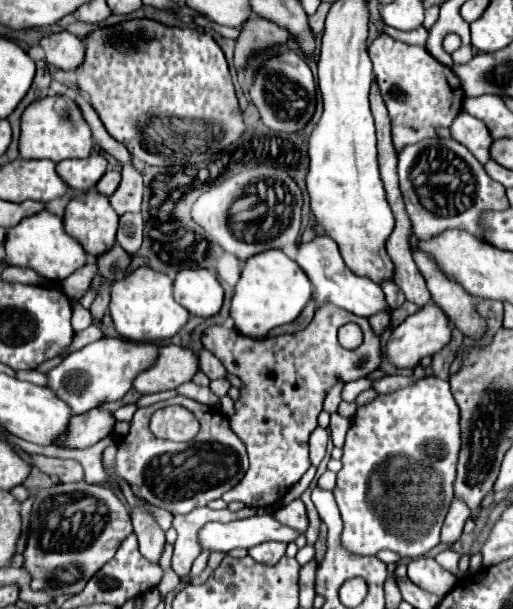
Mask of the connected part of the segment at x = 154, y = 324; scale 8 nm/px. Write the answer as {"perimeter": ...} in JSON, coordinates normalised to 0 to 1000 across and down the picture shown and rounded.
{"perimeter":[[[273,437],[257,450],[226,460],[214,473],[214,489],[214,516],[226,545],[257,562],[312,562],[335,555],[370,522],[366,509],[335,489],[335,460],[288,437]]]}

